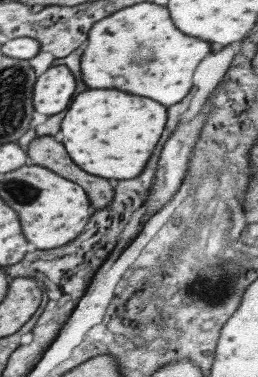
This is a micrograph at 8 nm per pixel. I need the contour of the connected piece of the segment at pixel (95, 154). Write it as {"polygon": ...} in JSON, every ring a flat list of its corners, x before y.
{"polygon":[[86,90,66,110,60,132,68,156,88,174,114,180,136,178,150,160,166,124,166,106,120,90]]}

